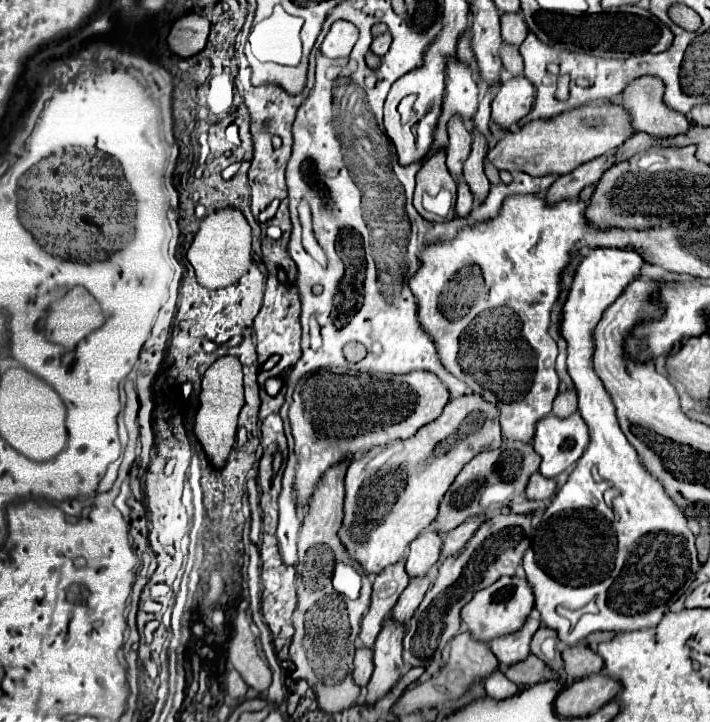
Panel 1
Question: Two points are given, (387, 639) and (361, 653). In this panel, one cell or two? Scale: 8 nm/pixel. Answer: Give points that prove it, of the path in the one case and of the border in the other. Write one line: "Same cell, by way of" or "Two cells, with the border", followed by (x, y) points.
Two cells, with the border (366, 687), (368, 685), (368, 682), (370, 681), (370, 678), (372, 677), (372, 672), (374, 671), (372, 647)

